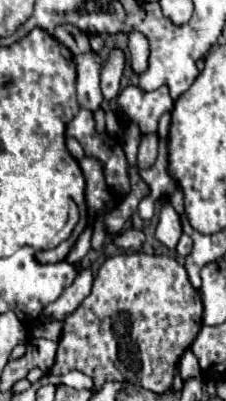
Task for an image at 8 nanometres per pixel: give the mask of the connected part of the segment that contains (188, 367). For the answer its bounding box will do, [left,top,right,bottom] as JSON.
[179,349,201,381]

